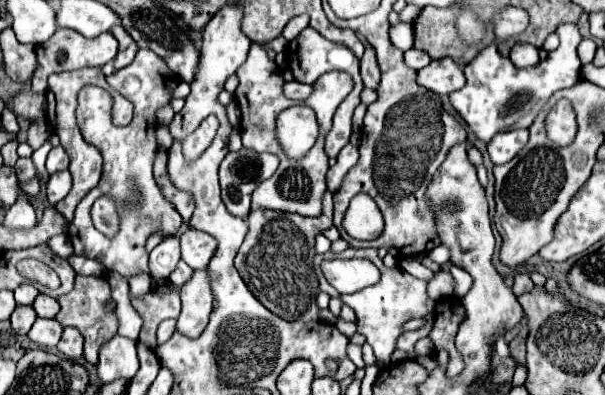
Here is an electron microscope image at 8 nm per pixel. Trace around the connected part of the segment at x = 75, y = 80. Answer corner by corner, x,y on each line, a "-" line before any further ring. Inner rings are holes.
86,67
86,69
78,69
78,71
68,71
68,73
54,73
48,77
48,91
54,93
56,97
56,121
54,121
54,133
60,137
60,143
62,147
66,149
68,157
70,157
70,173
72,173
72,179
74,179
74,185
70,189
70,195
66,195
66,199
62,199
56,209
70,221
74,217
74,209
76,205
82,201
82,197
94,189
100,181
100,175
102,175
102,155
96,151
94,145
86,143
80,129
78,129
78,123
76,123
76,107
78,107
78,93
82,87
86,85
98,85
98,87
104,87
108,89
110,85
106,83
106,77
102,73
102,69
98,67

